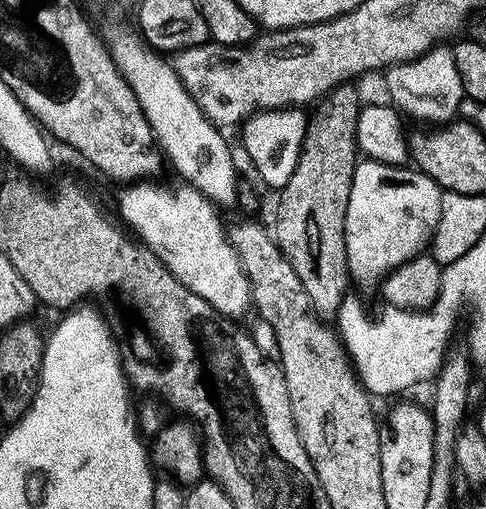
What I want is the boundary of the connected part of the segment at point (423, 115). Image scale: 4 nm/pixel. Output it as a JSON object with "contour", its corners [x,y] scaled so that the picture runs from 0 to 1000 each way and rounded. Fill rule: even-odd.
{"contour":[[[903,88],[850,120],[819,122],[792,141],[792,167],[805,193],[802,200],[819,220],[883,246],[912,246],[934,236],[957,198],[957,173],[936,128],[934,108],[926,94]]]}

